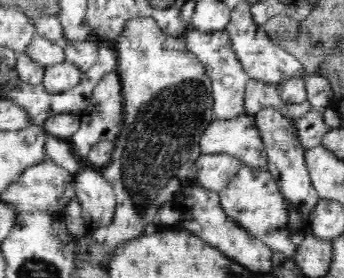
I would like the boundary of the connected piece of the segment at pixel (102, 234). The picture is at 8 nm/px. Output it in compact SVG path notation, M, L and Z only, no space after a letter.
M132 17L131 19L124 20L124 24L119 28L119 34L115 36L111 41L108 41L108 45L115 51L115 72L118 75L120 86L122 89L122 99L124 106L124 119L122 129L117 140L114 142L114 153L110 165L99 170L102 175L113 185L116 194L116 208L113 219L108 226L103 228L95 229L92 234L107 248L107 252L114 256L118 253L119 249L122 249L125 245L129 245L131 241L138 240L139 237L145 237L145 234L157 234L163 229L161 223L161 217L159 213L161 207L165 203L174 204L177 199L177 190L187 183L187 170L189 166L193 165L197 157L200 155L199 152L199 138L203 131L207 128L208 124L211 124L214 118L214 98L213 98L213 81L211 81L210 70L208 70L206 63L190 49L190 39L186 38L185 35L171 35L167 33L164 28L157 23L157 20L152 17Z

